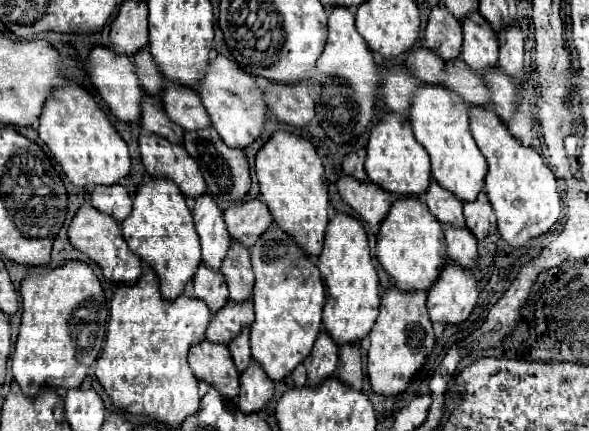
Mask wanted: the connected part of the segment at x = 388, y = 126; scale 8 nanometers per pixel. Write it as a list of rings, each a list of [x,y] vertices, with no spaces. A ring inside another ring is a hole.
[[[386,113],[386,117],[372,127],[372,135],[368,141],[368,157],[366,157],[366,173],[372,183],[392,195],[408,195],[420,197],[430,187],[430,157],[426,149],[414,139],[410,123],[396,113]]]

